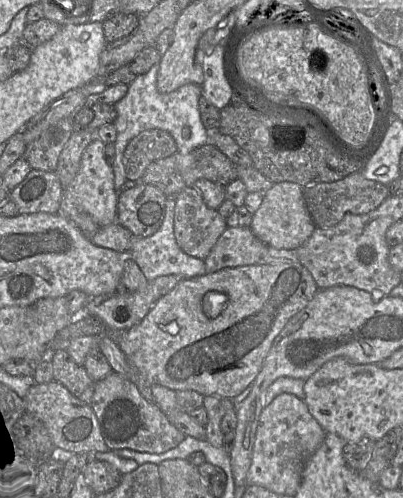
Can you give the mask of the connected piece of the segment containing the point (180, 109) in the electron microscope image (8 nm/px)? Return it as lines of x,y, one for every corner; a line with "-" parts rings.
159,63
128,85
127,94
114,104
117,117
114,125
117,131
115,145
115,159
113,162
114,186
117,192
129,185
127,180
123,157
125,149
132,138
144,130
161,129
169,132
175,139
178,152
187,154
195,148
205,145
210,141
210,132
204,127
199,110
199,99
202,87
188,83
170,93
160,93
157,89
157,75

